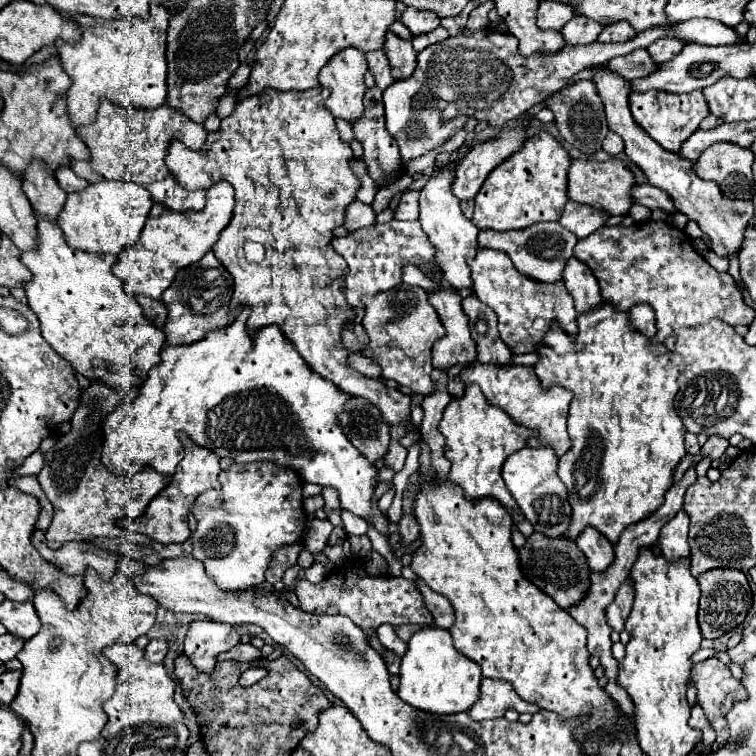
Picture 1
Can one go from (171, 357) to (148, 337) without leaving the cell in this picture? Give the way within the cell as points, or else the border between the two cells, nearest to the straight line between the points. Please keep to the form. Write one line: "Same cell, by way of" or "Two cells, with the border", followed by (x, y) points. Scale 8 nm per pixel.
Two cells, with the border (144, 380), (147, 379), (148, 371), (152, 367), (155, 367), (156, 365), (158, 365), (158, 363), (160, 363), (161, 352), (163, 346), (165, 345)

